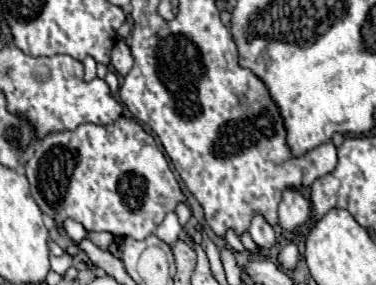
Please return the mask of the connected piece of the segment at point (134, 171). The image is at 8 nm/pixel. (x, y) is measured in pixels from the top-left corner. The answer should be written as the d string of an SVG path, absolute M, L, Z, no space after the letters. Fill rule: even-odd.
M123 116L107 126L81 124L75 130L47 134L35 144L35 154L29 160L25 174L31 184L33 200L45 214L47 224L59 232L65 220L75 220L91 232L109 232L117 238L145 240L169 212L175 212L179 202L189 204L153 136L147 134L133 118Z

